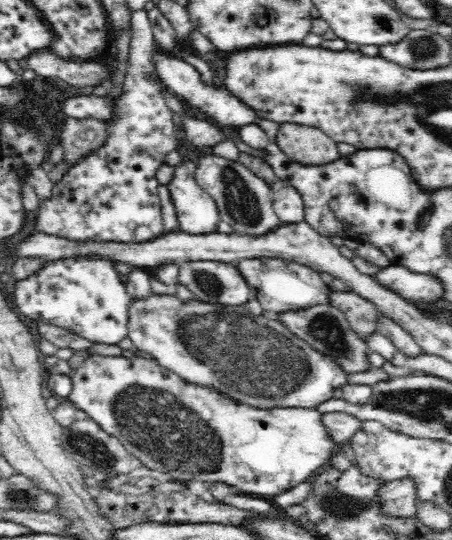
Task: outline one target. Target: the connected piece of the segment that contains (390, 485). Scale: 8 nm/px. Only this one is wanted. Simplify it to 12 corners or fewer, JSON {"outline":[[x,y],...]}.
{"outline":[[398,478],[381,490],[393,515],[416,512],[417,480]]}

